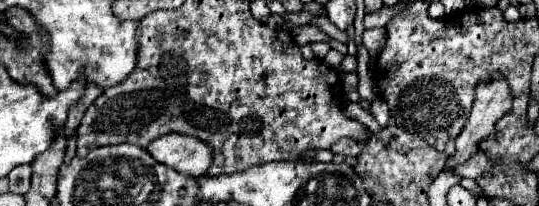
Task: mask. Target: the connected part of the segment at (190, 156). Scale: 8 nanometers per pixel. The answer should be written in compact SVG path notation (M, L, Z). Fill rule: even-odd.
M168 134L148 144L146 148L158 162L174 168L176 172L188 176L204 176L208 166L212 166L212 150L206 142L200 142L192 136Z

